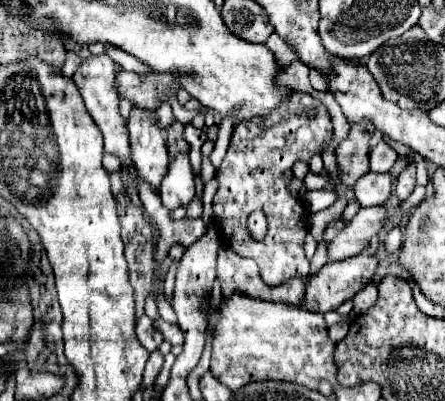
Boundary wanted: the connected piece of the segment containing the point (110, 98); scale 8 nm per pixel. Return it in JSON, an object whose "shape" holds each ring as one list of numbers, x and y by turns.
{"shape":[[99,54,99,56,89,56,85,58,79,68,75,70,73,74,73,82,77,84,83,100,85,100,85,106,93,118,93,122,97,124,97,128,101,128,103,132,103,138,105,138,105,152,111,152,111,154,117,154,123,162,123,166,129,166,131,164,131,156,129,156,129,138,127,138,127,128,125,128,125,122,119,114,119,96,113,88,113,80,115,80,115,62,107,56,107,54]]}

